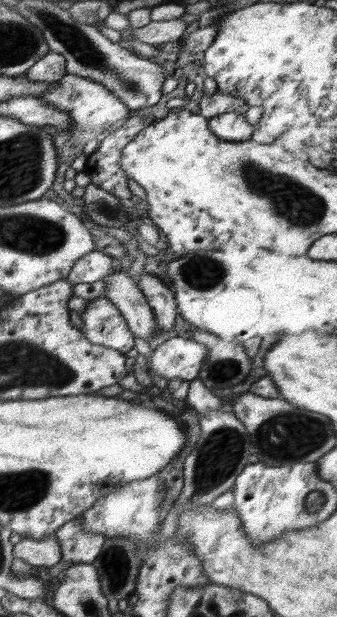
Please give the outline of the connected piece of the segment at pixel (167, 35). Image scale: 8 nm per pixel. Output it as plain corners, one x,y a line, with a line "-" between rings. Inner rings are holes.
181,18
170,21
151,21
144,27
132,28
132,39
159,46
168,41
179,41
188,25

